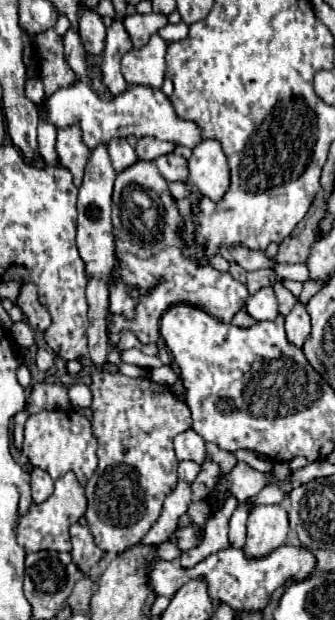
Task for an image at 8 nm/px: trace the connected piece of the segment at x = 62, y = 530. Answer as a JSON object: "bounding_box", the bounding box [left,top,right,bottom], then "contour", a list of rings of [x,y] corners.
{"bounding_box":[18,471,86,551],"contour":[[[68,471],[64,477],[56,479],[54,483],[54,493],[44,501],[44,503],[32,503],[28,513],[20,517],[18,523],[18,543],[26,549],[26,551],[42,551],[42,549],[50,549],[50,551],[70,551],[70,535],[68,535],[68,527],[72,523],[76,523],[82,515],[86,513],[86,495],[84,495],[84,487],[78,483],[76,475],[72,475],[72,471]]]}

